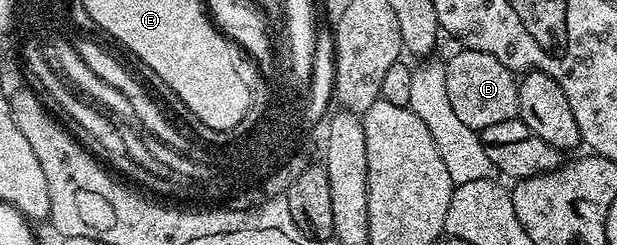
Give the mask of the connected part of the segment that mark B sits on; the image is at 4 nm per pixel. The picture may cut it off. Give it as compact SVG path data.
M465 47L459 50L451 61L445 62L448 99L459 119L479 131L492 127L492 123L515 120L518 116L519 78L511 69L504 67L496 55Z

